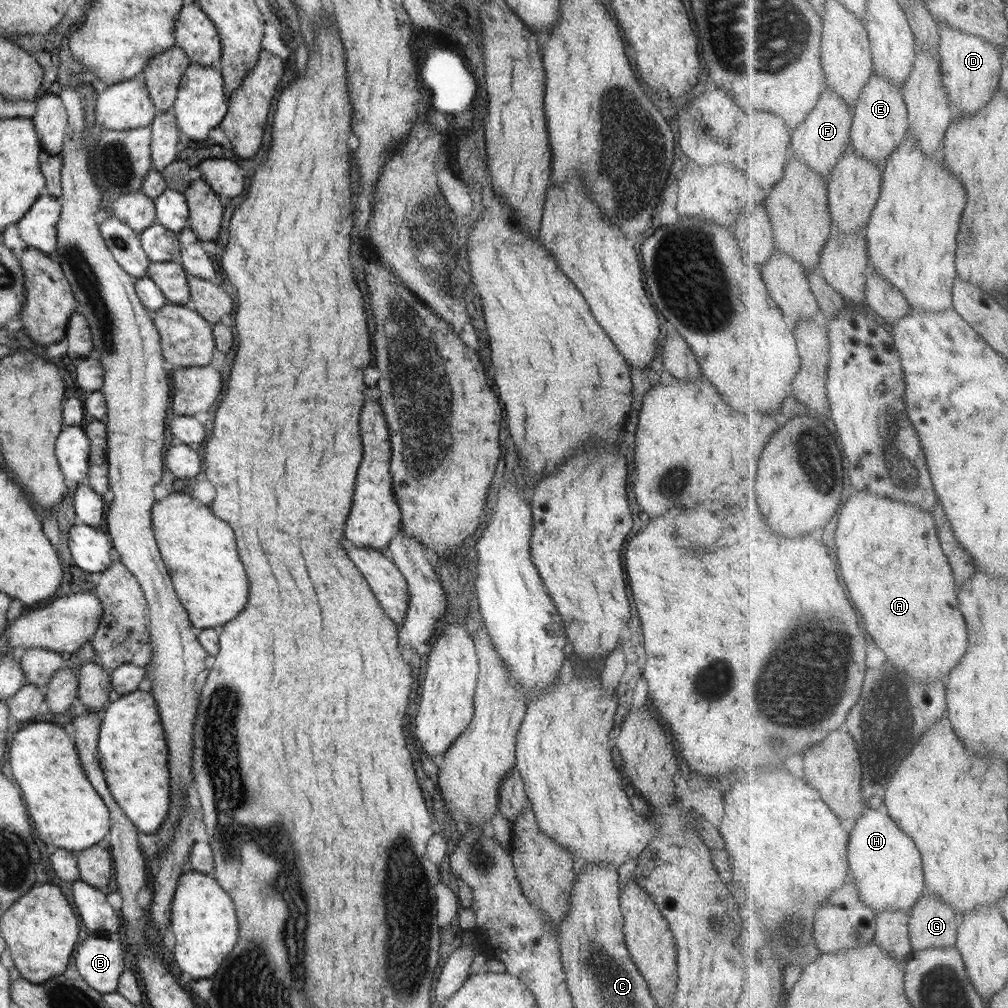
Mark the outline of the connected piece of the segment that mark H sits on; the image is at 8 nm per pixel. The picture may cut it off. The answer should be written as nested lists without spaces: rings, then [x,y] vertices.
[[[869,807],[857,820],[850,838],[850,864],[850,878],[858,883],[864,903],[878,913],[888,909],[910,912],[928,893],[924,857],[918,843],[884,807],[878,810]]]

